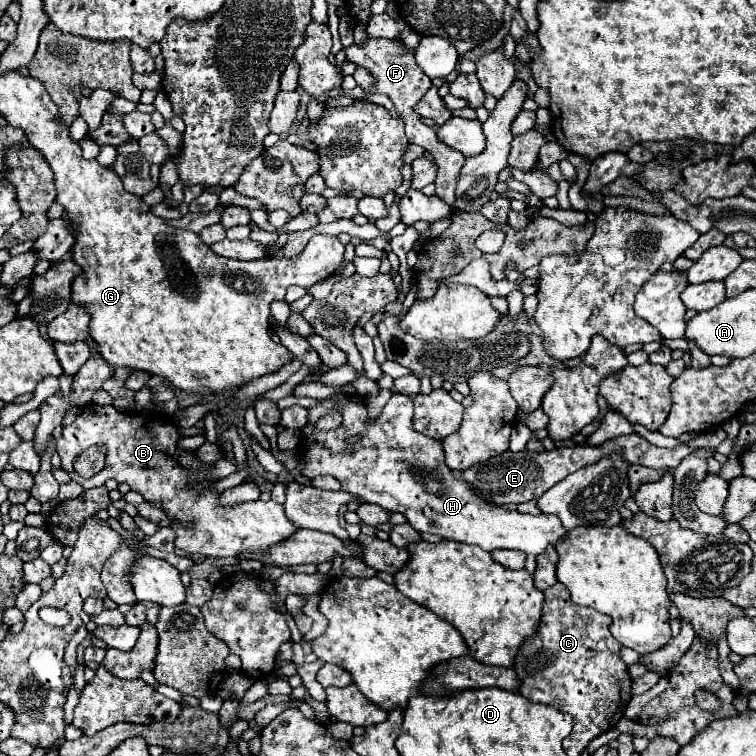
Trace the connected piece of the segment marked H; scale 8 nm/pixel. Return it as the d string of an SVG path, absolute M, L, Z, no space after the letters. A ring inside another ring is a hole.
M393 393L381 415L373 421L373 425L367 425L367 409L365 403L359 395L349 397L341 403L339 411L343 413L343 425L333 429L333 431L315 431L313 423L325 415L333 403L319 401L315 407L309 409L309 423L301 431L301 445L303 445L303 459L305 459L305 469L303 475L313 479L319 475L331 475L341 483L341 489L353 495L359 495L367 503L377 503L387 511L397 511L407 517L407 521L421 533L433 533L443 539L459 541L459 543L469 543L469 545L479 545L485 551L495 551L495 549L517 549L523 553L531 555L541 555L547 551L547 547L555 547L559 541L567 537L567 529L561 525L561 521L555 515L529 515L529 513L519 513L519 511L509 511L499 505L489 505L483 499L479 499L465 481L455 479L453 471L445 465L443 461L443 447L435 439L429 439L425 435L419 435L413 429L413 401L407 395ZM351 435L363 435L359 443L347 445L345 439Z

